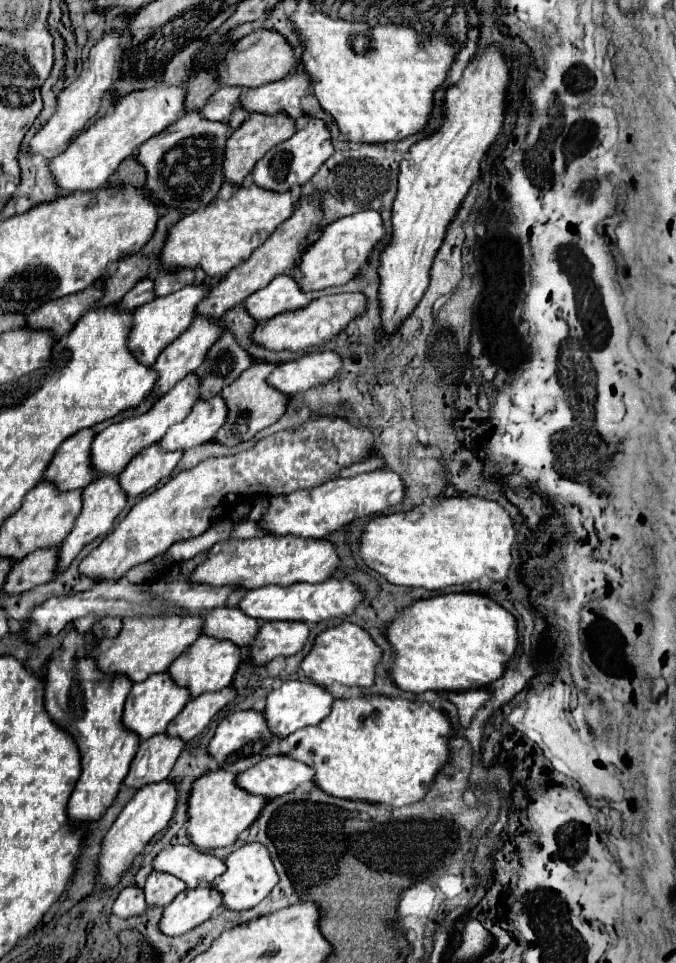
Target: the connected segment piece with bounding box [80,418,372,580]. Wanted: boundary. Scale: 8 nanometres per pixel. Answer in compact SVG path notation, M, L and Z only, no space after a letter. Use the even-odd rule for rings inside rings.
M318 418L294 432L272 434L234 456L202 460L198 466L176 474L164 486L144 496L100 546L80 562L80 572L92 580L122 580L128 570L164 554L172 544L204 534L214 520L228 512L230 504L262 492L276 496L314 488L336 478L340 468L366 460L370 452L370 428L354 428L346 420ZM318 432L324 432L322 440L316 438Z

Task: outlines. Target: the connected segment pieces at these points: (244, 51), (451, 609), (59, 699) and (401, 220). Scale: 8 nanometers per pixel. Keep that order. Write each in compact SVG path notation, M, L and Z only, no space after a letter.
M256 30L244 36L220 62L216 70L220 86L240 86L240 88L258 88L268 82L276 82L288 76L296 68L296 58L292 46L272 30Z
M454 592L440 594L426 600L416 600L410 606L394 616L394 620L386 626L386 640L394 650L394 660L390 668L390 676L394 684L406 692L454 692L454 690L474 690L486 688L490 682L498 680L504 674L506 662L512 658L516 650L516 618L494 600L474 592Z
M76 630L66 636L60 658L54 658L48 668L44 694L46 712L74 738L82 756L82 774L68 802L68 818L72 826L90 826L112 806L140 742L138 736L122 726L122 710L132 682L126 676L102 676L92 658L82 658L82 652L92 640L92 634L78 634Z
M486 48L480 56L476 56L464 70L462 78L452 84L446 90L444 100L444 120L440 128L430 134L428 138L418 140L410 146L404 168L400 168L398 178L398 194L394 198L392 206L392 240L380 254L380 266L378 266L378 302L380 302L380 316L382 316L382 330L384 334L394 334L396 328L402 324L404 318L408 318L414 308L418 306L420 298L424 296L428 284L430 284L430 268L432 260L446 236L448 224L454 220L460 202L468 194L470 186L480 174L480 160L484 158L488 146L498 138L504 124L504 98L506 88L510 82L508 66L504 56L494 48Z

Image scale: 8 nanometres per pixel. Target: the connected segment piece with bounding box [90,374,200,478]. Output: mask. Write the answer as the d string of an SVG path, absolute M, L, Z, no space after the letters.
M188 374L166 396L162 396L156 404L152 404L152 408L146 414L132 416L132 418L126 418L122 422L110 424L100 434L96 434L94 440L92 440L92 452L90 452L92 470L96 474L94 478L100 478L100 476L118 476L124 470L124 466L136 454L140 454L150 444L158 442L172 424L184 420L188 416L188 412L192 410L192 406L196 404L196 400L198 400L198 384L200 384L198 378L194 374Z

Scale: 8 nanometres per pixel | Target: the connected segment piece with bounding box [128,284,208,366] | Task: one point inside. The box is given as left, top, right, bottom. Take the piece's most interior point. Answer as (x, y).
(156, 324)

